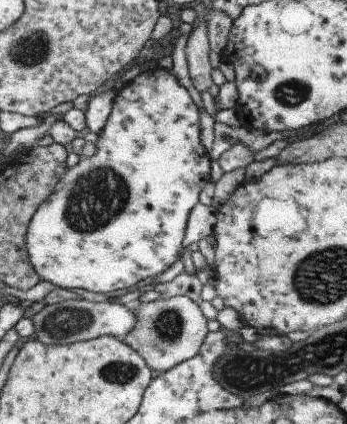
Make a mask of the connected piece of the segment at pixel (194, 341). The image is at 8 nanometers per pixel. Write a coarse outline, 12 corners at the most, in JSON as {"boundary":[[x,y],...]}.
{"boundary":[[197,301],[132,305],[122,339],[157,373],[196,357],[210,333]]}

